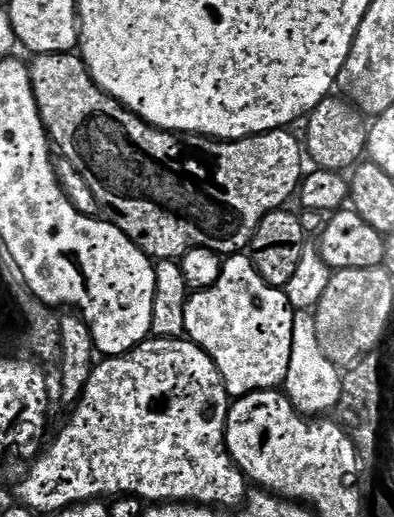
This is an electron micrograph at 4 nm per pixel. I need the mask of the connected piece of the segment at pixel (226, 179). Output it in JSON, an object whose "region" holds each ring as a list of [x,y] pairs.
{"region":[[[65,53],[63,55],[37,55],[31,60],[32,88],[36,97],[36,104],[40,109],[40,116],[44,121],[51,142],[55,144],[63,158],[77,169],[78,173],[86,179],[86,183],[93,190],[99,206],[104,211],[112,211],[111,223],[126,237],[130,237],[153,261],[171,259],[179,261],[190,249],[205,247],[216,251],[221,257],[227,257],[240,252],[252,242],[259,223],[272,211],[279,211],[288,202],[293,202],[294,196],[300,190],[300,184],[306,174],[306,151],[301,140],[291,135],[291,130],[281,129],[278,131],[267,131],[261,135],[247,135],[244,139],[210,139],[206,135],[186,135],[178,131],[163,131],[160,127],[152,127],[146,120],[139,119],[129,107],[124,107],[114,97],[105,93],[92,79],[88,66],[76,53]]]}

